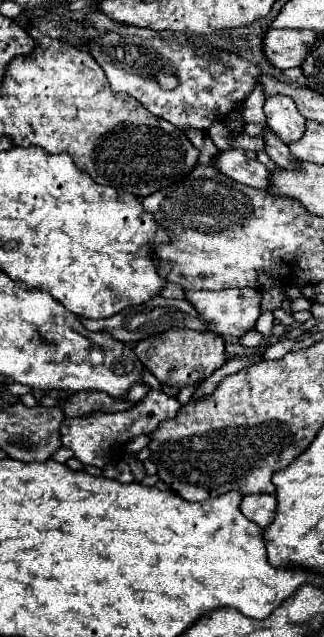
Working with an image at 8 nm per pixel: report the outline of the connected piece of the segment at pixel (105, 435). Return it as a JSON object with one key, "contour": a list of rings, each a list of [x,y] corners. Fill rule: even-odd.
{"contour":[[[150,390],[138,404],[134,404],[124,412],[114,412],[114,414],[94,412],[80,418],[66,418],[60,426],[60,440],[62,446],[72,450],[82,464],[104,468],[108,462],[116,462],[120,458],[124,442],[128,444],[132,438],[140,434],[150,434],[152,430],[156,430],[156,426],[162,420],[174,418],[178,410],[180,410],[180,402],[174,396],[160,394],[158,390]]]}

